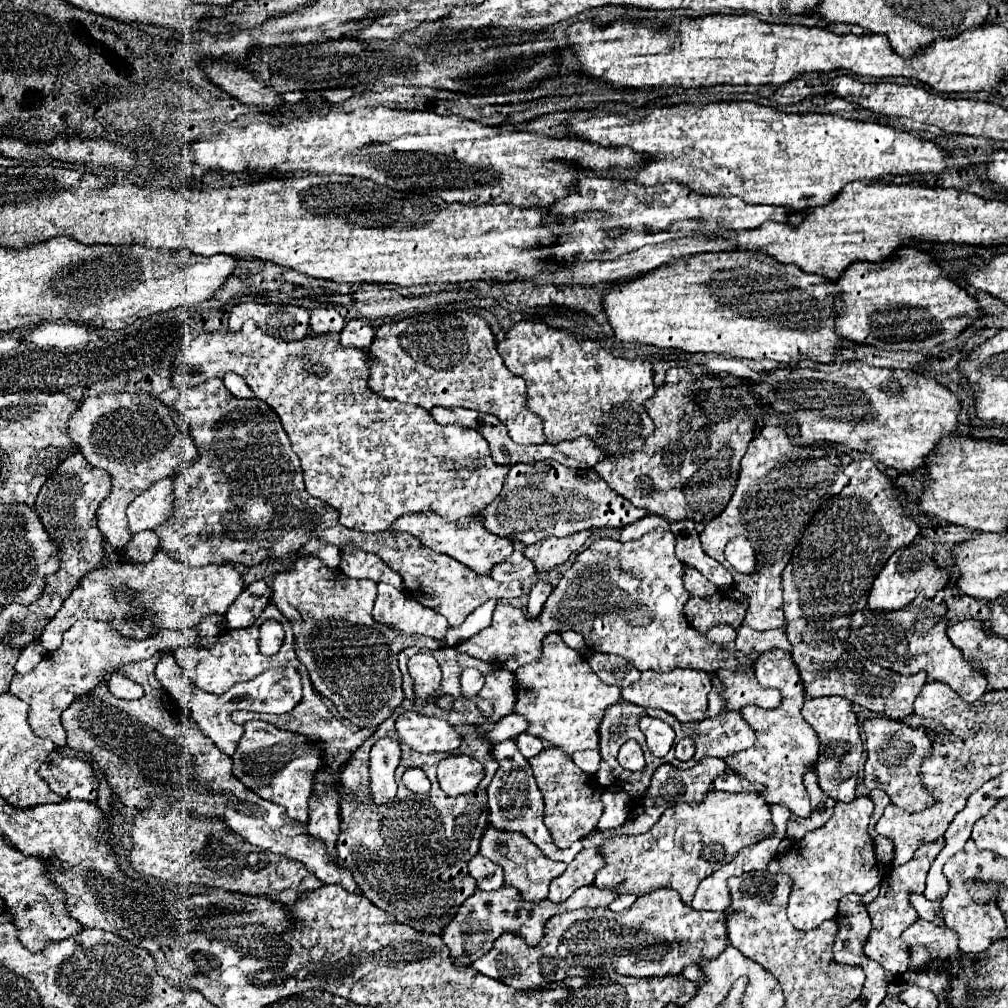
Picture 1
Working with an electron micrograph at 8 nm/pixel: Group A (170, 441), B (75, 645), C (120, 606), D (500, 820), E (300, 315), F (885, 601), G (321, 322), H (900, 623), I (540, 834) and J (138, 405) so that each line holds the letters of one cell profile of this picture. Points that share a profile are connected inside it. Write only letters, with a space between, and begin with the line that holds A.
A J
B
C
D I
E
F
G
H

